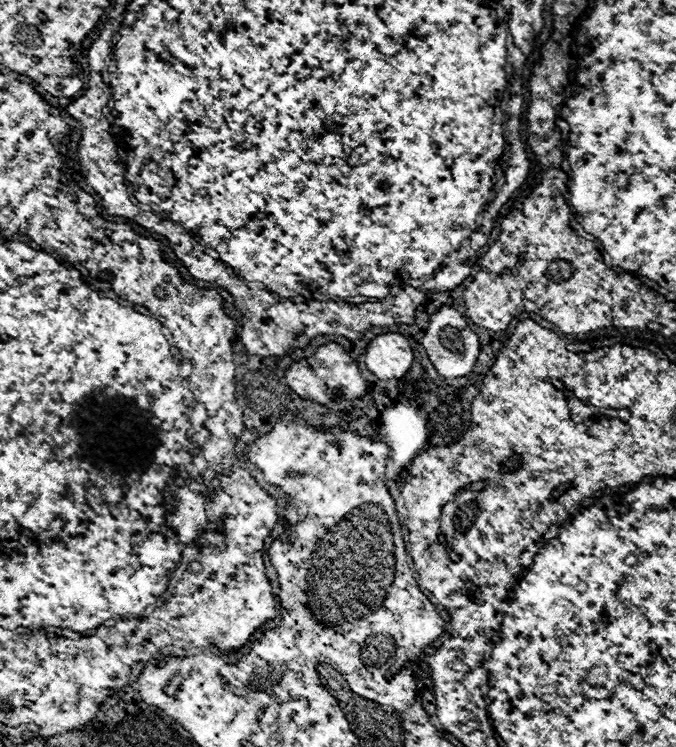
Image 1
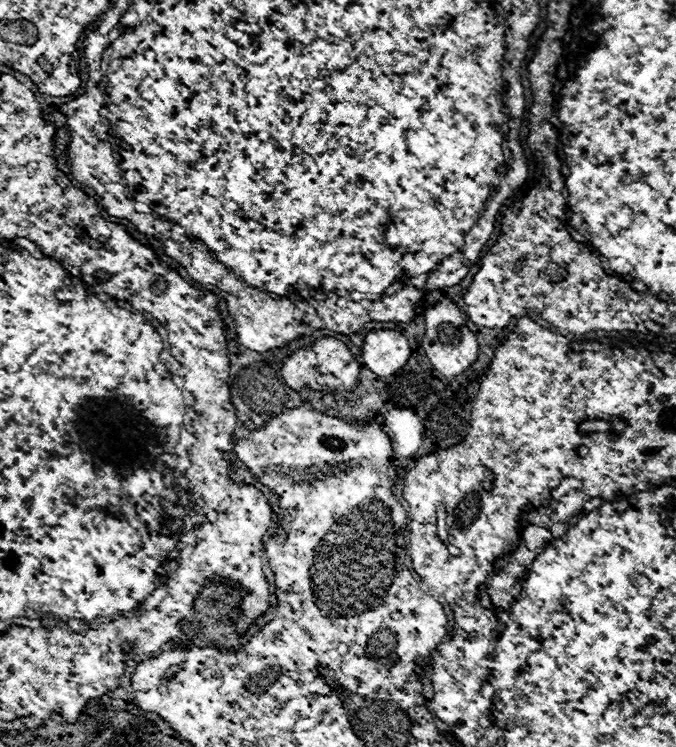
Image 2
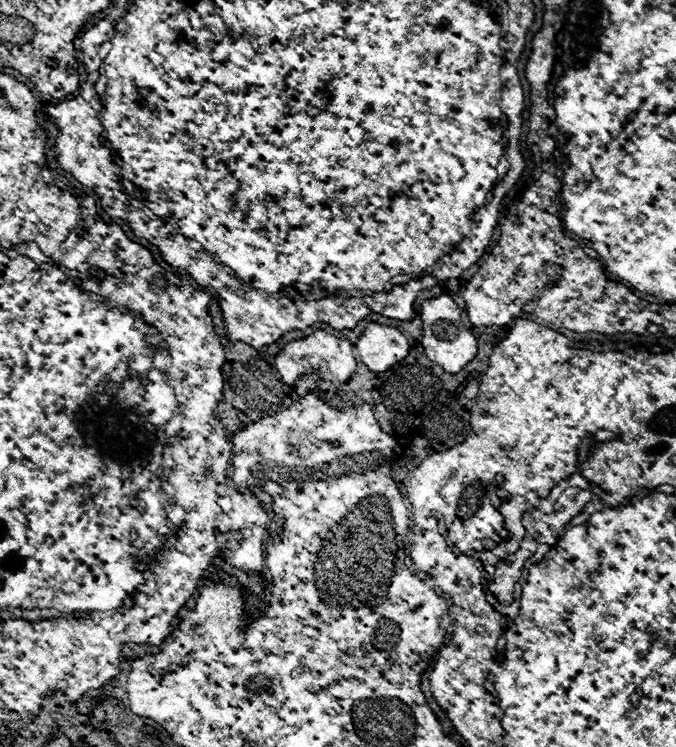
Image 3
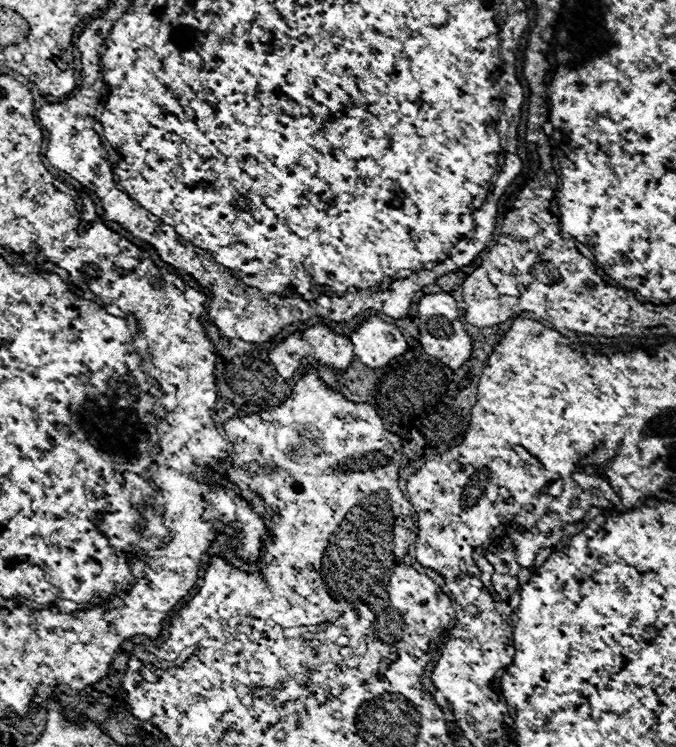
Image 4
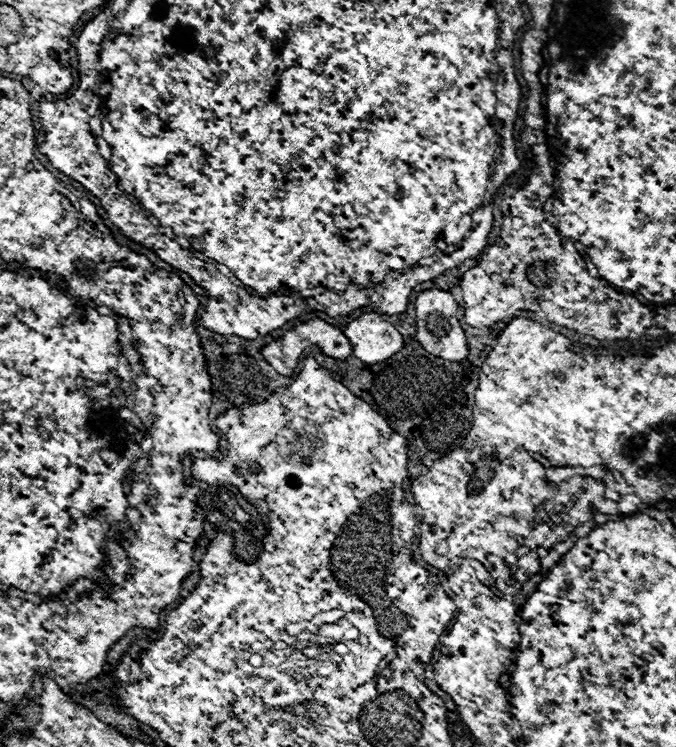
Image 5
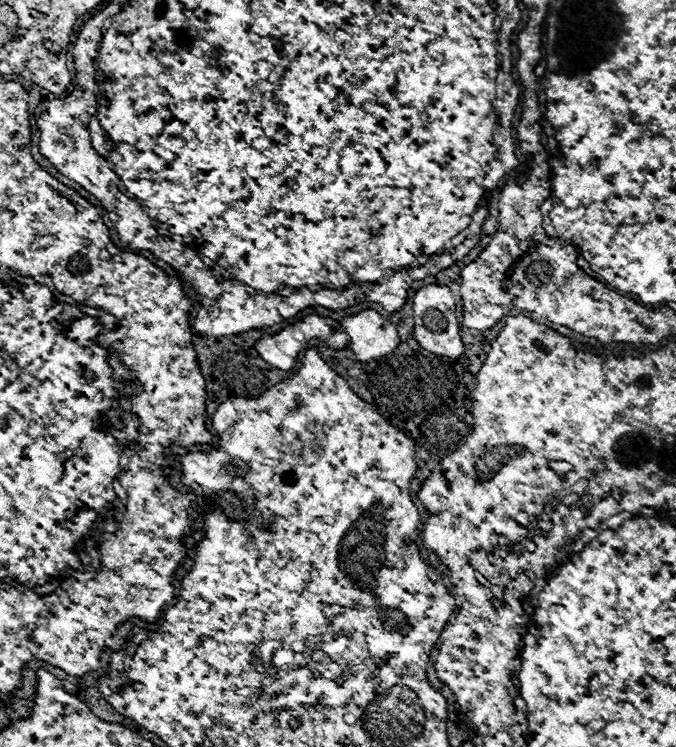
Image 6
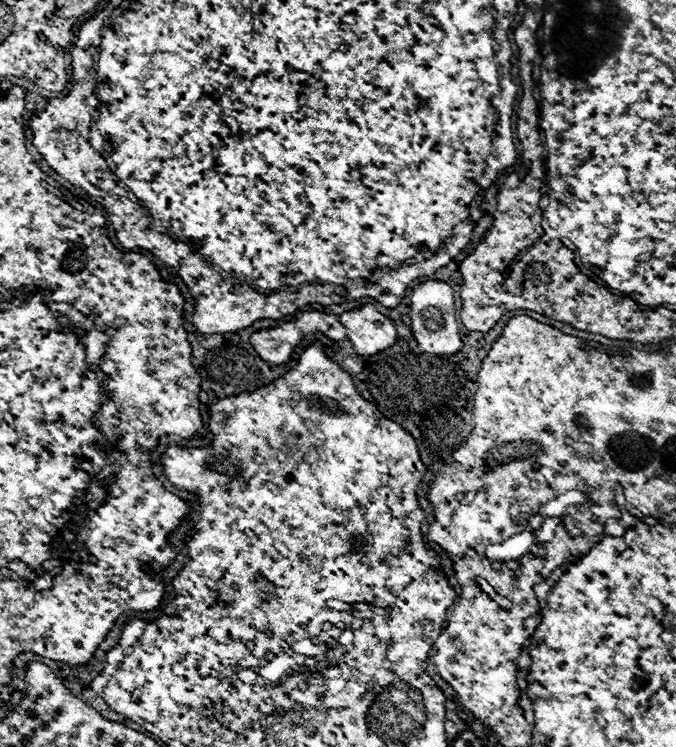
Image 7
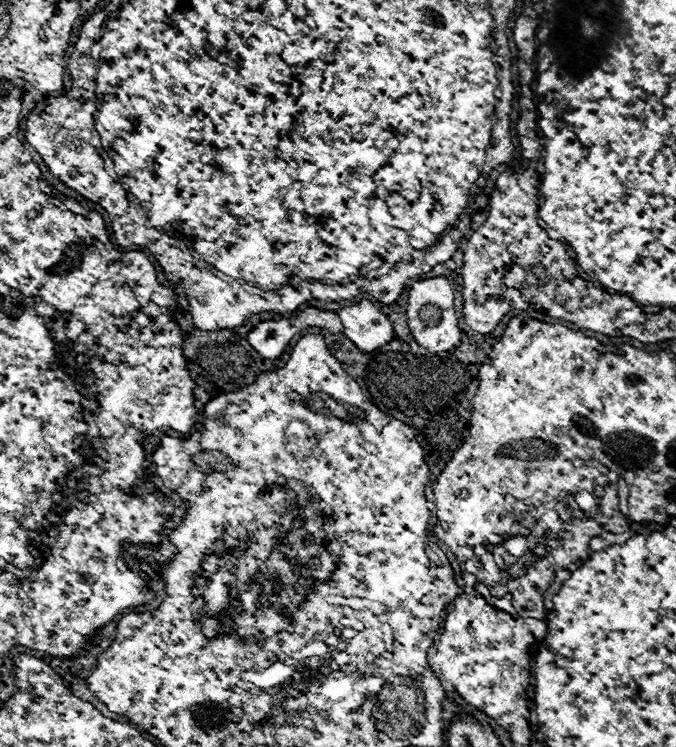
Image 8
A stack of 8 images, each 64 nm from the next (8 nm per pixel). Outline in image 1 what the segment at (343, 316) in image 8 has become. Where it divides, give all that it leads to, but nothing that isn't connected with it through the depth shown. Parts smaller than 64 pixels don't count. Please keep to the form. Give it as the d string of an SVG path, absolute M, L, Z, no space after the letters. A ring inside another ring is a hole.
M388 332L370 340L364 362L378 380L402 378L412 366L412 348L402 334Z

